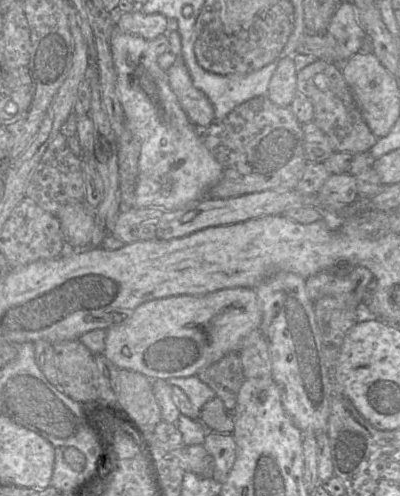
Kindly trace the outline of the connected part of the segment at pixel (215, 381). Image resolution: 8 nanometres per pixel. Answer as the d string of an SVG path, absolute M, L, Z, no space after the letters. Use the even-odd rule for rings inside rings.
M238 352L226 354L216 363L200 370L197 377L213 389L223 401L227 413L232 413L238 392L246 379Z

